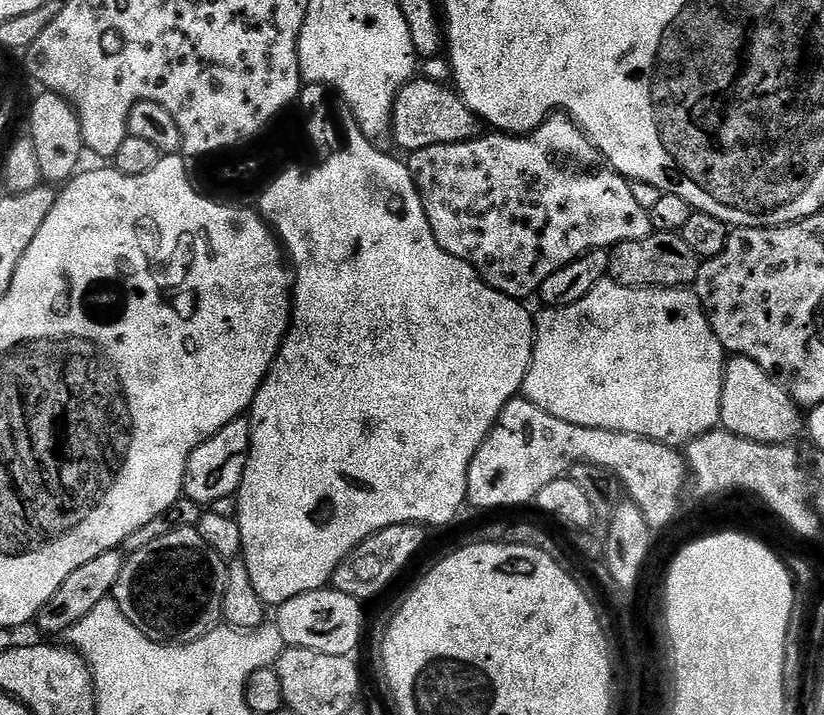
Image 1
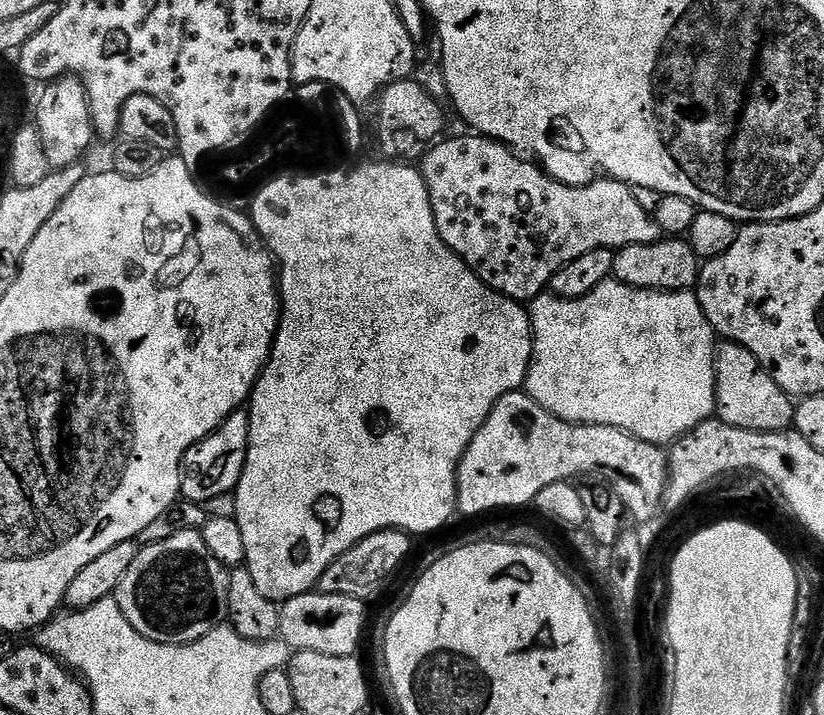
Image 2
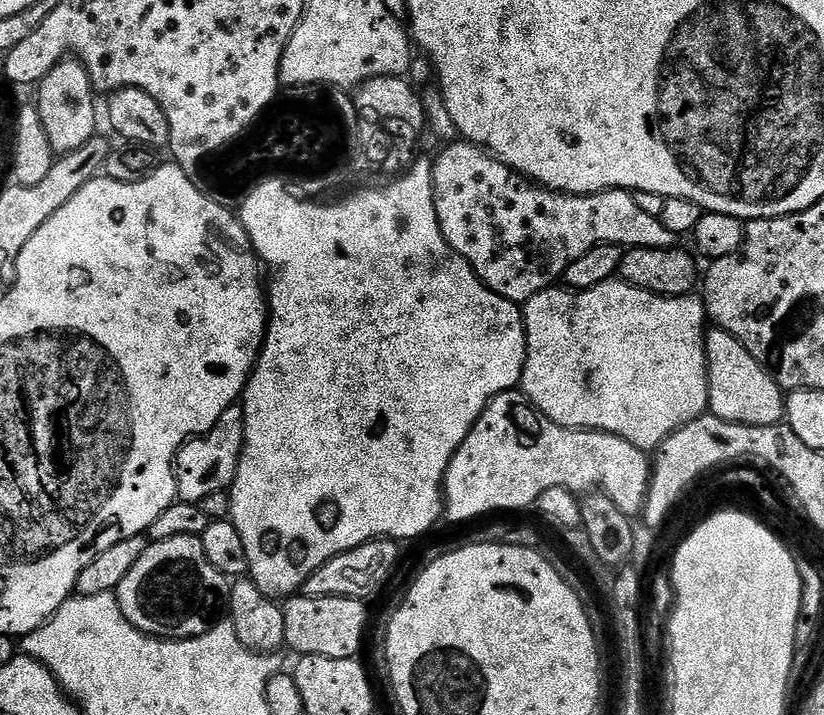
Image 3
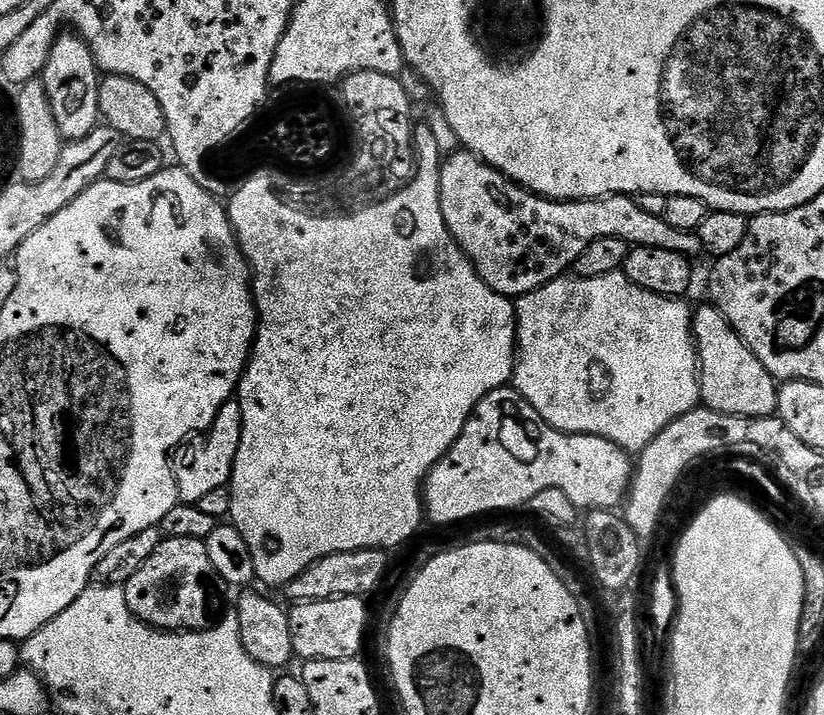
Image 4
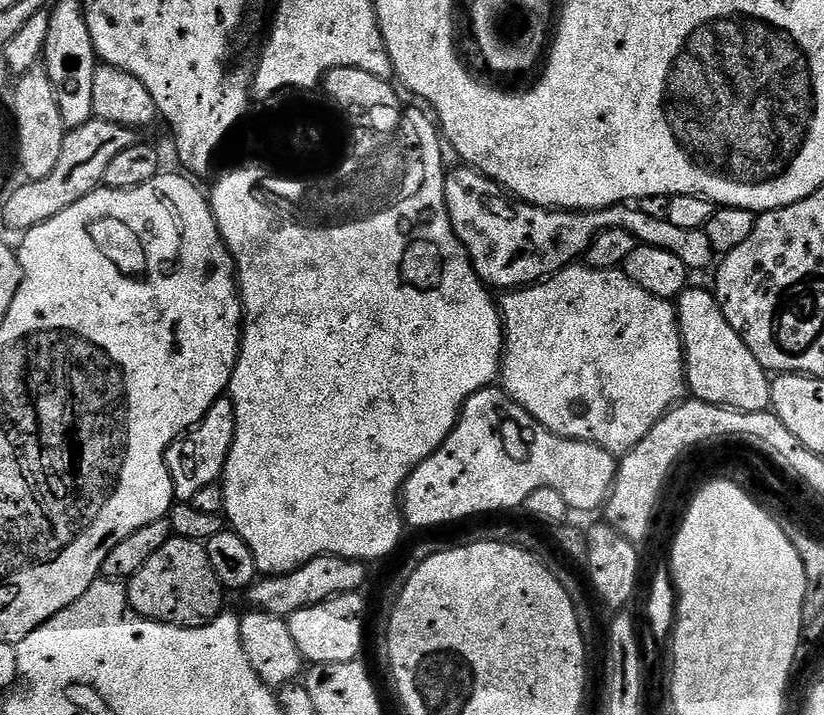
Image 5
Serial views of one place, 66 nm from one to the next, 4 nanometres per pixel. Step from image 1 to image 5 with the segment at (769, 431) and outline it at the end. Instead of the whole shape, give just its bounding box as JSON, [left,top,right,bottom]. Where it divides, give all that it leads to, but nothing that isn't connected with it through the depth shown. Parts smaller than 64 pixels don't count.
[675,286,772,412]

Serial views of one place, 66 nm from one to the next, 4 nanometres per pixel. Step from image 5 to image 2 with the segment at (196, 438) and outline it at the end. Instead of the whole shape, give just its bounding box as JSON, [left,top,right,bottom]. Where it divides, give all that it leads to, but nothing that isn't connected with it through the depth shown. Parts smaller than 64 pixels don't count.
[180,411,250,504]

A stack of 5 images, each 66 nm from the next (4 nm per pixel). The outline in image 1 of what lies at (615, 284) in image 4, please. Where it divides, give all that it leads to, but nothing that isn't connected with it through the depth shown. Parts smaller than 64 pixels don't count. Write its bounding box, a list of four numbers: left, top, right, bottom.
[522,278,726,448]

